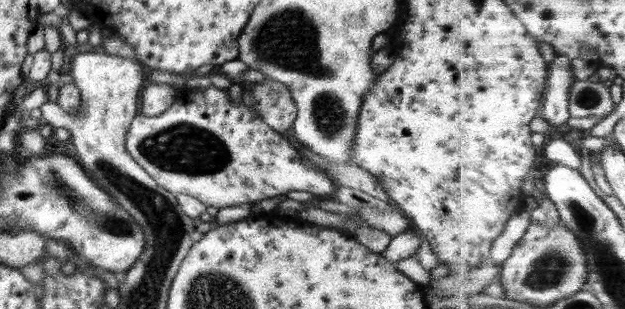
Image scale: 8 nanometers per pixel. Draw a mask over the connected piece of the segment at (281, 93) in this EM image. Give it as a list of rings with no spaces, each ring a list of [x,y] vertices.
[[[267,78],[256,82],[252,96],[256,114],[272,130],[284,135],[297,116],[296,104],[287,86],[280,81]]]

